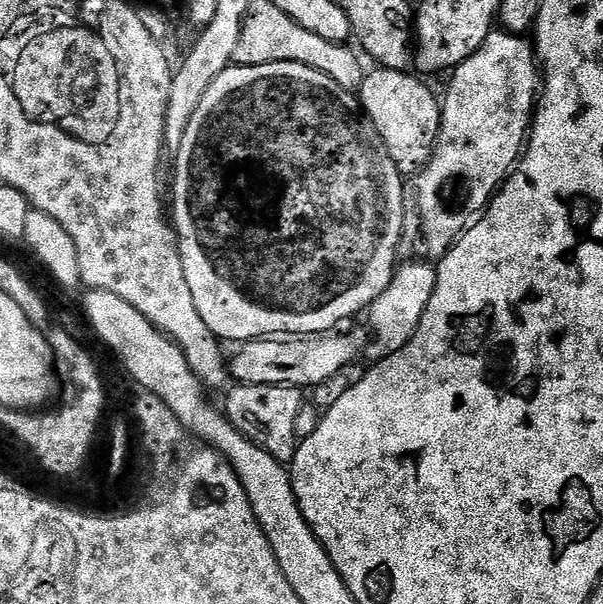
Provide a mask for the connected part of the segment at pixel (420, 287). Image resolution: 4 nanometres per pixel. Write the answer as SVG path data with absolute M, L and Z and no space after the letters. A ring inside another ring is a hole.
M413 259L402 262L394 270L391 283L388 284L384 294L371 304L367 318L375 331L375 341L371 348L366 348L365 355L376 363L385 357L390 357L395 351L399 351L408 343L418 329L419 319L434 294L437 282L436 268L428 262Z

